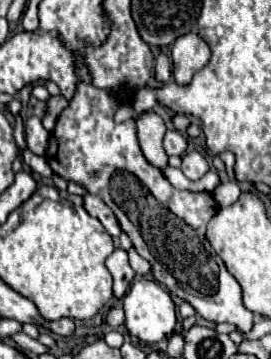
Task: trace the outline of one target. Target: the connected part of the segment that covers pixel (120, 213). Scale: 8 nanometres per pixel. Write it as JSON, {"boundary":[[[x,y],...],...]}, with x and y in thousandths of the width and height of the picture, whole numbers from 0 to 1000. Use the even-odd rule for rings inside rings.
{"boundary":[[[299,159],[284,192],[299,226],[255,298],[232,304],[210,331],[203,382],[188,370],[173,454],[218,493],[292,510],[328,538],[365,543],[395,565],[395,577],[410,577],[446,638],[491,671],[506,705],[557,733],[565,772],[601,788],[638,822],[705,844],[720,866],[764,894],[860,900],[882,922],[919,922],[934,911],[934,872],[897,850],[889,799],[875,777],[838,755],[830,733],[801,721],[801,705],[756,666],[756,627],[808,582],[801,560],[764,532],[712,538],[646,526],[601,493],[601,482],[528,437],[498,376],[498,337],[417,337],[432,298],[461,287],[461,265],[432,253],[410,259],[358,248],[336,231],[328,198],[299,175]],[[439,482],[454,493],[454,515],[446,526],[432,526],[424,560],[410,532],[417,504],[424,493],[439,493]],[[476,493],[498,493],[498,504]],[[594,582],[638,599],[587,599]]]}

